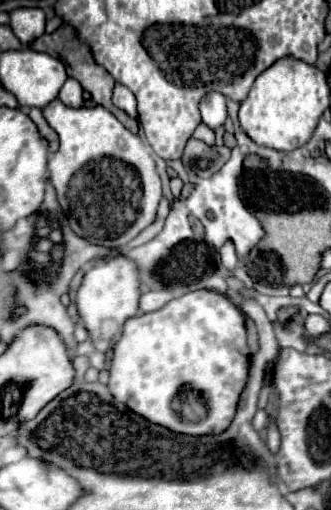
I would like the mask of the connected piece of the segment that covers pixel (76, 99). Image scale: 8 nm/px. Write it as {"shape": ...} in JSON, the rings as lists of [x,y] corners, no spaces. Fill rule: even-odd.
{"shape":[[[67,79],[63,89],[61,89],[61,93],[59,93],[59,99],[67,107],[81,107],[83,105],[83,87],[79,85],[79,81]]]}

